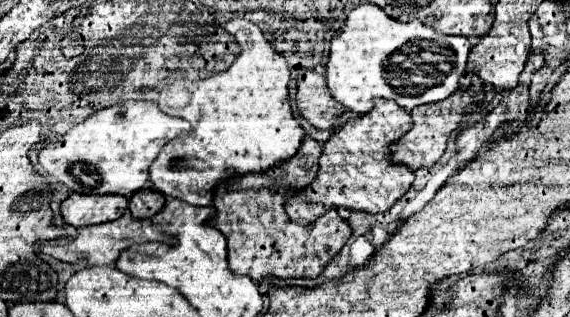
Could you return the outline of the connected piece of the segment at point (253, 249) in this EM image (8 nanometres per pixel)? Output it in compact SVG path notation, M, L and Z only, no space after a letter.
M306 139L290 161L260 175L236 177L228 187L218 189L214 197L214 207L218 211L216 221L228 241L228 263L232 273L248 275L258 283L270 275L280 279L316 279L330 259L346 245L352 229L336 211L326 211L308 227L294 225L284 211L286 197L306 189L316 179L320 153L322 145L314 139Z

